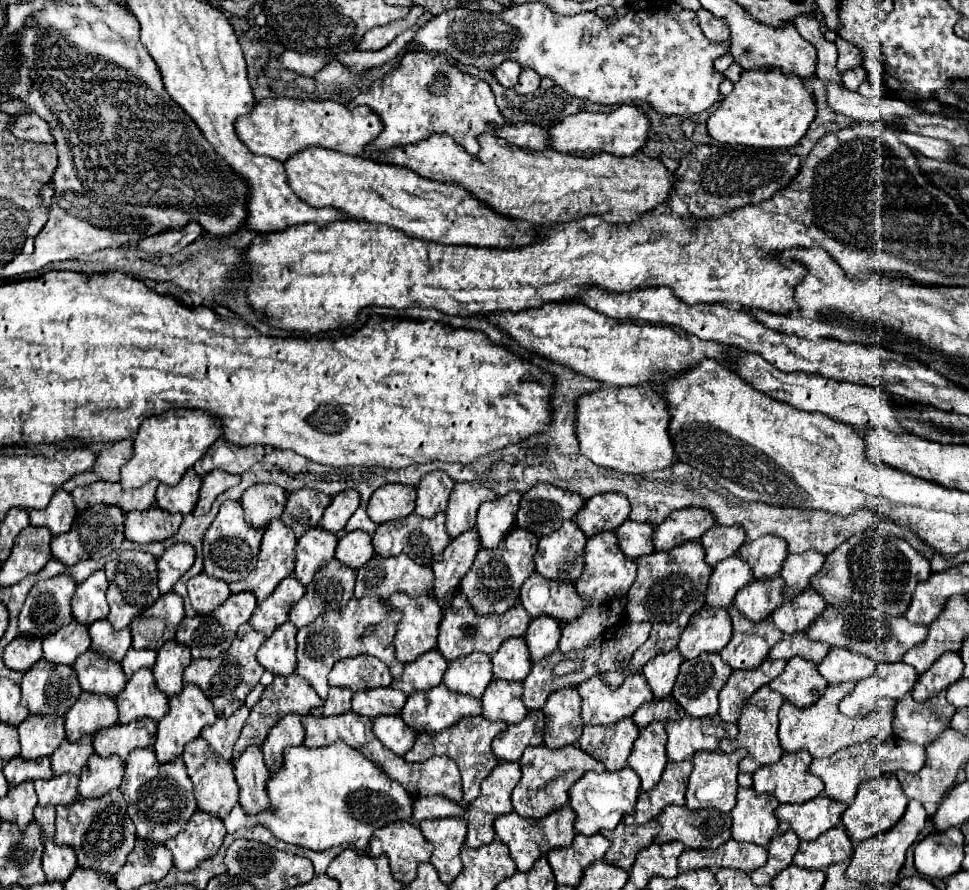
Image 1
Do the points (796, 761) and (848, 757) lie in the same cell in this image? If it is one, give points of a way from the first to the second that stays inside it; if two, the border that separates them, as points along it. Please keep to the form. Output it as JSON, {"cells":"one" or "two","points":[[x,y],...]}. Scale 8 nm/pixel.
{"cells":"two","points":[[814,759],[811,762],[811,764],[809,764],[808,771],[812,775],[818,776],[823,781],[824,793]]}

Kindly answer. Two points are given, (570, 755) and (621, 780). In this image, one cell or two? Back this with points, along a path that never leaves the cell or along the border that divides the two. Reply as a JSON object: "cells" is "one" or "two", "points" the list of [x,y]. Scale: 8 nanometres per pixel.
{"cells":"two","points":[[568,804],[569,790],[571,789],[571,786],[573,786],[573,784],[575,784],[577,780],[580,780],[587,772],[599,771],[603,769]]}

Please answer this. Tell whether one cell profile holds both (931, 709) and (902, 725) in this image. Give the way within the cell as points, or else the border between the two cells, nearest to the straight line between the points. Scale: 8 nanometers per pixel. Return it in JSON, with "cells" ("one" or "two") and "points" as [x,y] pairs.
{"cells":"one","points":[[917,722]]}

